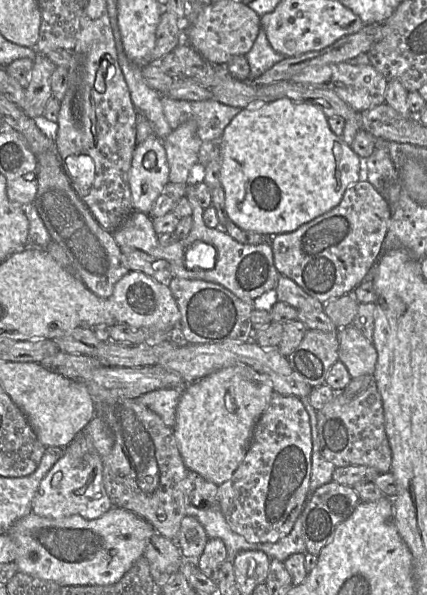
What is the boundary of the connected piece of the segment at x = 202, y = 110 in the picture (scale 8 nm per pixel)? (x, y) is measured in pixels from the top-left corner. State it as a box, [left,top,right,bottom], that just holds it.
[161,94,243,142]

